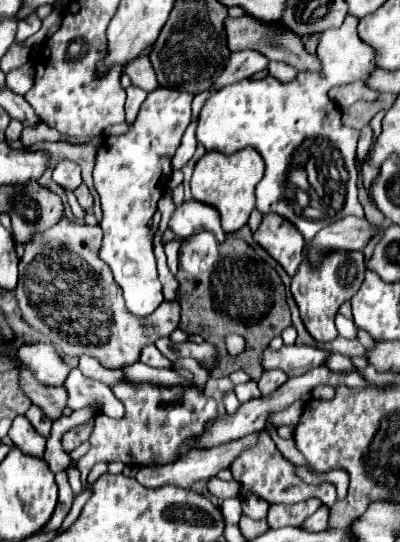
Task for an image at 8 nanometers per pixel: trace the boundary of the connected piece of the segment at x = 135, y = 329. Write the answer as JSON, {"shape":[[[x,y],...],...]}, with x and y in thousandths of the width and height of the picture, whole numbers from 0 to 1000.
{"shape":[[[170,402],[150,406],[140,417],[130,417],[115,428],[85,432],[75,446],[60,454],[60,472],[50,476],[50,520],[40,531],[45,565],[55,572],[55,587],[65,598],[75,598],[85,609],[95,609],[110,624],[120,624],[145,649],[170,657],[230,657],[245,661],[255,675],[270,679],[305,679],[320,672],[345,668],[350,646],[365,635],[385,635],[405,620],[425,620],[450,594],[450,561],[410,554],[375,587],[340,587],[335,579],[320,579],[310,565],[310,550],[300,542],[300,528],[290,528],[290,517],[280,513],[280,502],[270,498],[270,487],[245,472],[250,446],[255,446],[255,424],[250,417],[220,417],[175,410]]]}

